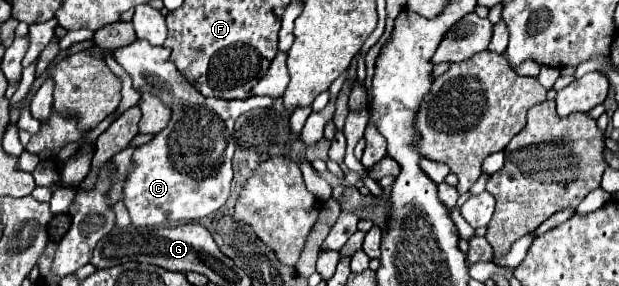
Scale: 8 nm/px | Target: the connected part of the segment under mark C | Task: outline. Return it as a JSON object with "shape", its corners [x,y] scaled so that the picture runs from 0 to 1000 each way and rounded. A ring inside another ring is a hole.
{"shape":[[[218,136],[212,157],[183,178],[186,213],[215,276],[215,304],[225,325],[250,325],[279,388],[273,437],[215,542],[218,584],[202,647],[202,724],[218,794],[315,773],[351,738],[367,703],[376,626],[373,556],[380,528],[380,416],[402,395],[402,381],[438,374],[444,353],[441,339],[405,339],[393,353],[328,339],[292,269],[273,192],[270,164],[250,164],[234,136]]]}

